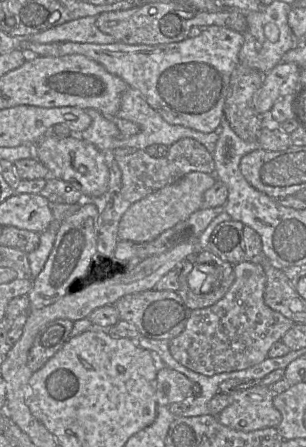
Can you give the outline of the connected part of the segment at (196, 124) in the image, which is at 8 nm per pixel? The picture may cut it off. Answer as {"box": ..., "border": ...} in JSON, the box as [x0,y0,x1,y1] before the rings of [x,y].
{"box":[17,26,244,133],"border":[[[222,26],[201,28],[201,33],[194,38],[188,37],[168,44],[22,42],[17,49],[22,49],[28,56],[86,56],[123,79],[131,88],[140,91],[147,103],[169,124],[211,133],[221,124],[230,79],[240,64],[239,52],[244,37],[243,34]]]}

